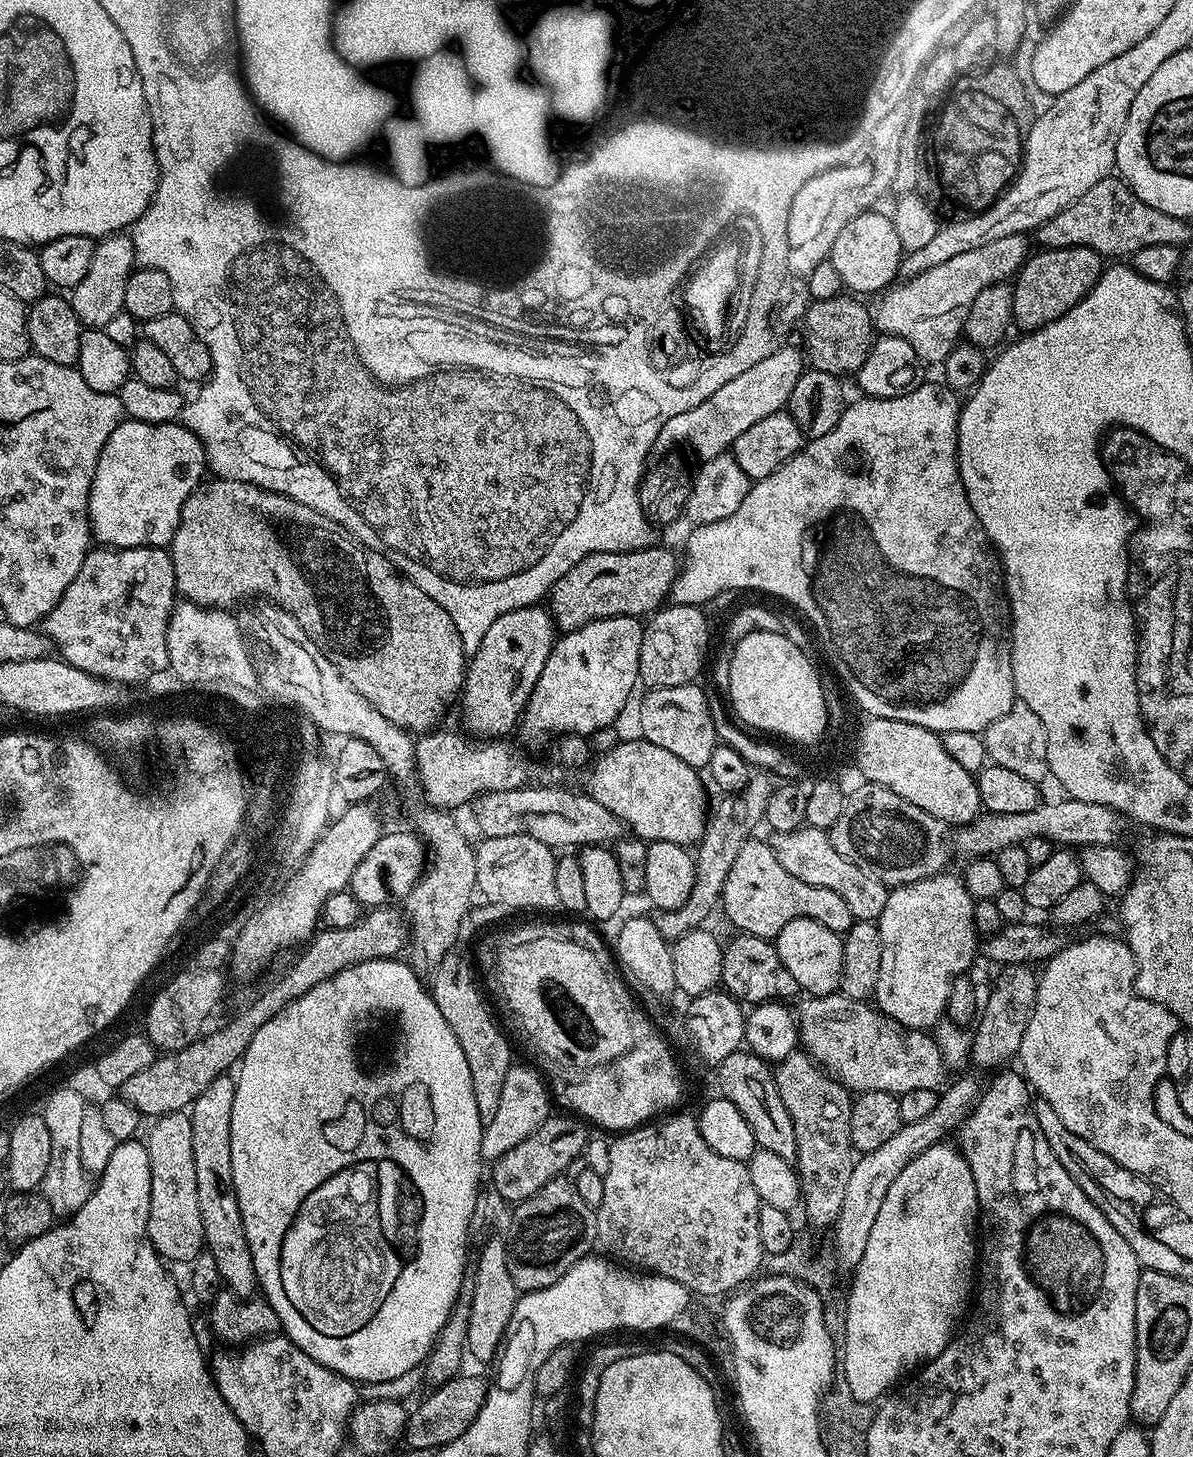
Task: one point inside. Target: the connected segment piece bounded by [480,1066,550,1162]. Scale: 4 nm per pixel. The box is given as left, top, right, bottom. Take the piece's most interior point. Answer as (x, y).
(523, 1106)

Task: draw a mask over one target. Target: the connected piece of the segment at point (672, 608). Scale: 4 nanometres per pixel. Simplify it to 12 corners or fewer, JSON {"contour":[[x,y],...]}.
{"contour":[[669,603],[644,624],[639,683],[693,683],[708,656],[703,607]]}

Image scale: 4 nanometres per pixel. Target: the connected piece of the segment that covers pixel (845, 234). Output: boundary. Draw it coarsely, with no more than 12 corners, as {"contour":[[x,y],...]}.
{"contour":[[891,215],[850,218],[830,259],[845,289],[883,293],[900,274]]}

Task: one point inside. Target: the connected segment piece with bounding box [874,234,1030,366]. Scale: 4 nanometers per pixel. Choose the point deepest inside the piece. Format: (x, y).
(928, 310)

